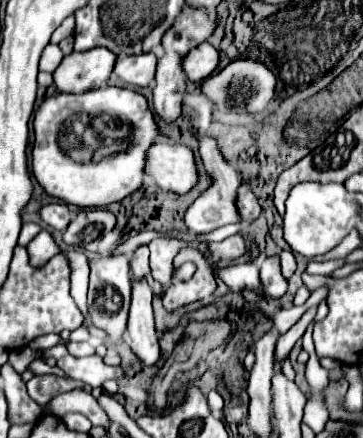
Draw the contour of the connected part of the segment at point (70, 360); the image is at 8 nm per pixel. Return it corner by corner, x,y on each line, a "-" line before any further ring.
56,345
56,347
48,349
44,353
44,359
46,357
54,357
58,367
68,377
84,381
84,385
90,385
92,389
102,387
104,381
108,381
108,379
118,381
120,377
124,377
124,371
120,367
106,365
98,355
92,355
92,357
86,357
86,359
76,359
64,349
64,345

